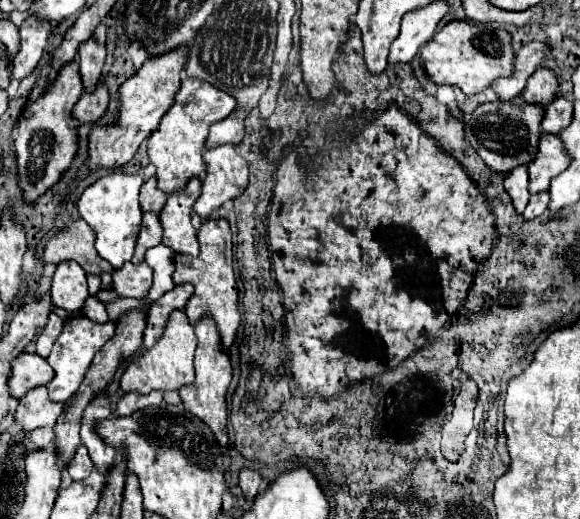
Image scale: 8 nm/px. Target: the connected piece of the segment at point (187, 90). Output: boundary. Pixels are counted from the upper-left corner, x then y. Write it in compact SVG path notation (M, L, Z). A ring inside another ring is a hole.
M182 78L182 88L176 94L176 104L164 114L158 130L148 138L148 158L150 164L156 166L158 190L164 194L180 194L190 178L204 178L206 162L202 158L204 142L208 138L208 130L218 120L224 120L236 108L236 100L210 86L208 82Z

